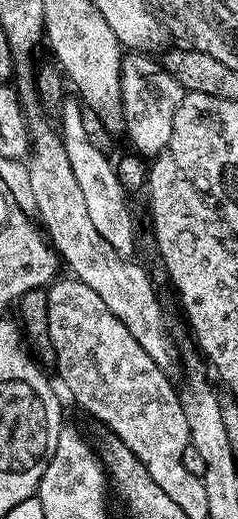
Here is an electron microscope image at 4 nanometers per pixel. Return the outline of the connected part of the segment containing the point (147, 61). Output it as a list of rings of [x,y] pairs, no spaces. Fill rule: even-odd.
[[[128,53],[120,63],[120,84],[124,121],[122,129],[128,133],[132,142],[131,150],[141,157],[155,157],[166,149],[170,141],[170,133],[174,133],[174,113],[178,113],[178,105],[185,95],[185,89],[170,77],[163,62],[152,60],[148,53]]]

